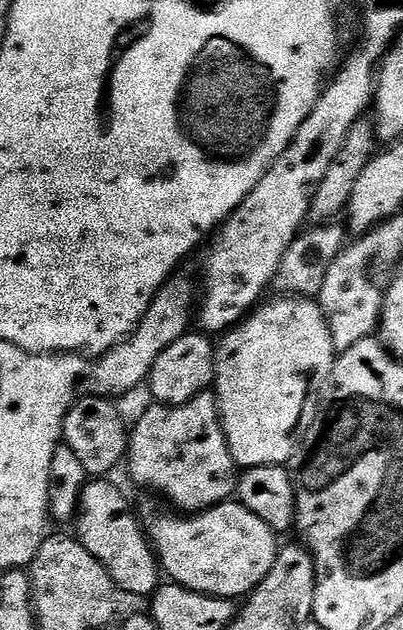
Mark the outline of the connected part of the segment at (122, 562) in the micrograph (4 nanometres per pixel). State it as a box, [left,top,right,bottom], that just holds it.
[73,480,161,599]

